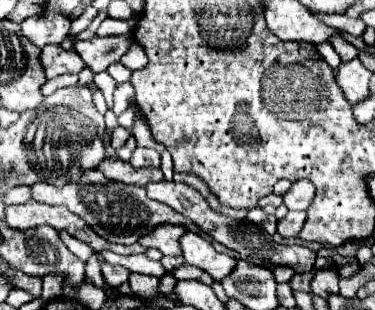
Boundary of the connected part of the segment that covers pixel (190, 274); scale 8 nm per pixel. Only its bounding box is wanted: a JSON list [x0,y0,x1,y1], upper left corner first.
[170,264,214,286]

